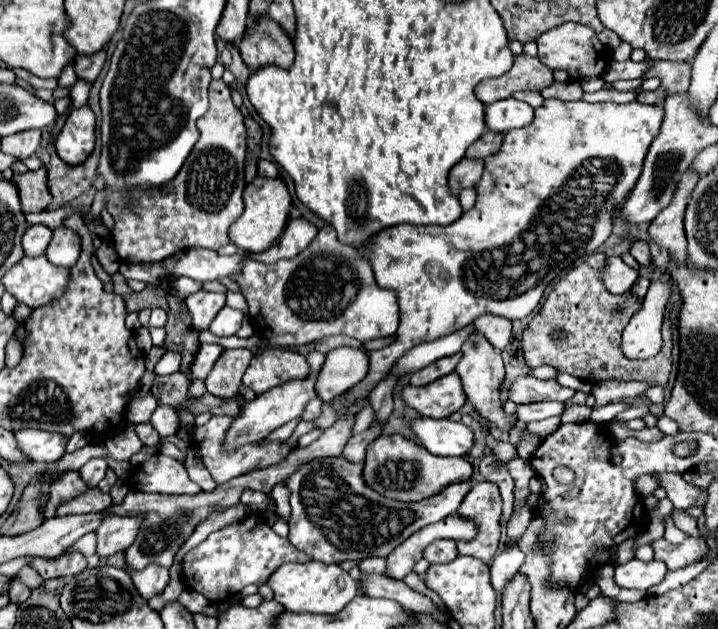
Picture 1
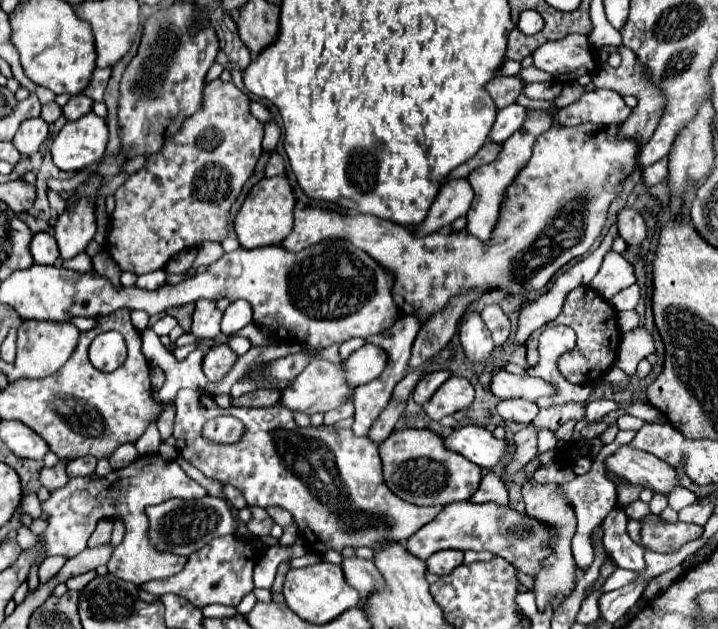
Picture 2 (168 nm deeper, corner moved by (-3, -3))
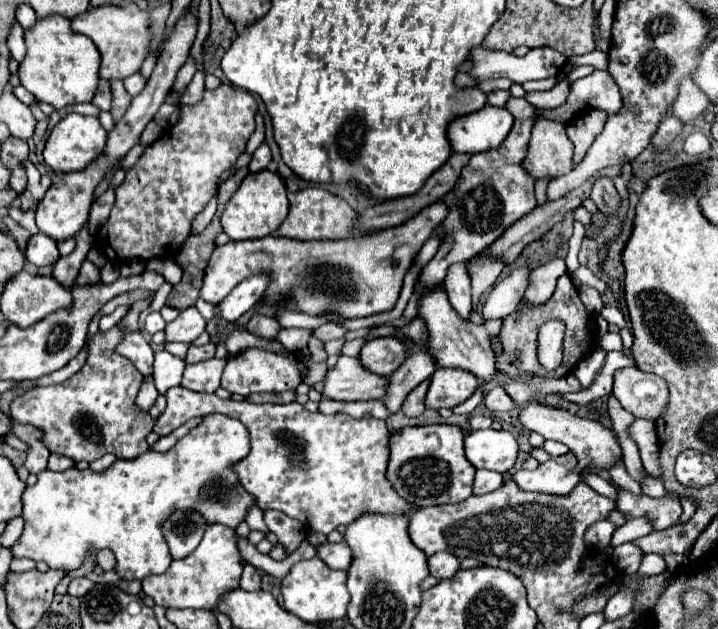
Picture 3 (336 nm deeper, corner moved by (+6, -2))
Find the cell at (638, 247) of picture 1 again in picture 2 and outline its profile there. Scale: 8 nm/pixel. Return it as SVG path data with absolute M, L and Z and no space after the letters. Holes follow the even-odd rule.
M623 208L617 216L617 224L619 224L619 236L629 244L629 246L641 246L643 240L647 238L647 226L645 220L641 218L641 214L637 214L635 210Z

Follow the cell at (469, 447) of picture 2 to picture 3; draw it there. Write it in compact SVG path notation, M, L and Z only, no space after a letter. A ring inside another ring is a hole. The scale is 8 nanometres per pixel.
M482 429L466 437L466 457L476 469L508 473L518 459L518 443L508 431Z

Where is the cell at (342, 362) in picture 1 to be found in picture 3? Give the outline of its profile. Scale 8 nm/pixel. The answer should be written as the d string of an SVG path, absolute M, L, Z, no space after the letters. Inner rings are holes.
M382 337L368 341L360 351L362 365L384 377L390 377L406 359L406 345L398 337Z

